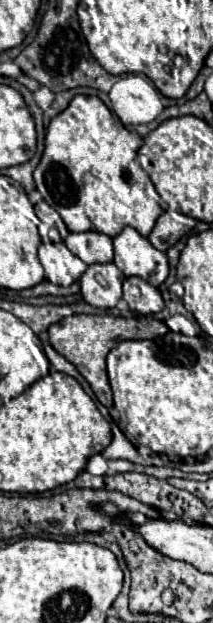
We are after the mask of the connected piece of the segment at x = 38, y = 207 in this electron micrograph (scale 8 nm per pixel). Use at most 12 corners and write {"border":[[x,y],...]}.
{"border":[[44,200],[35,206],[42,243],[54,242],[49,237],[52,226],[60,240],[68,236],[62,218]]}

